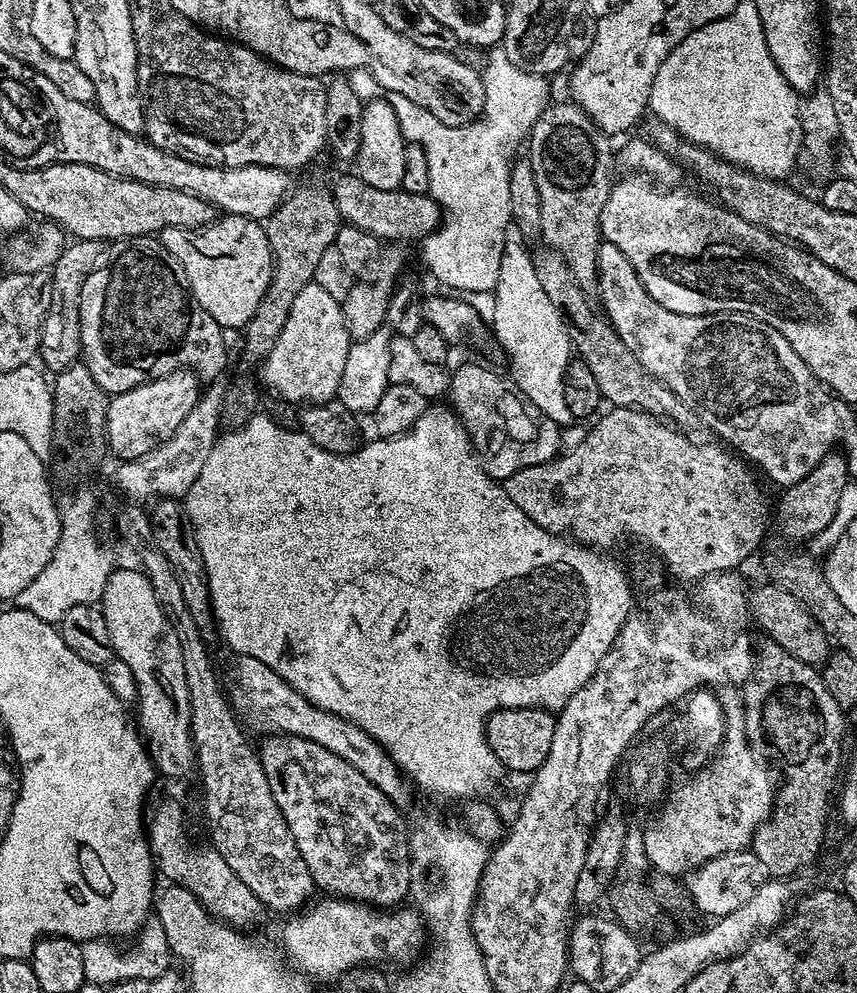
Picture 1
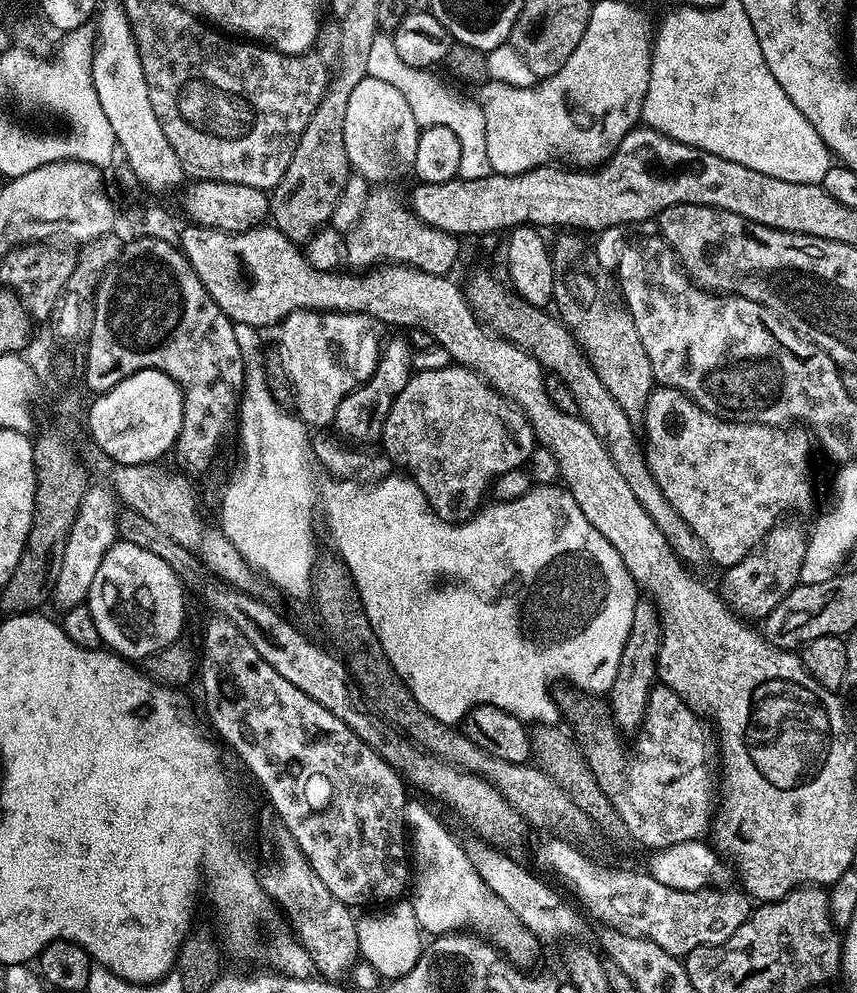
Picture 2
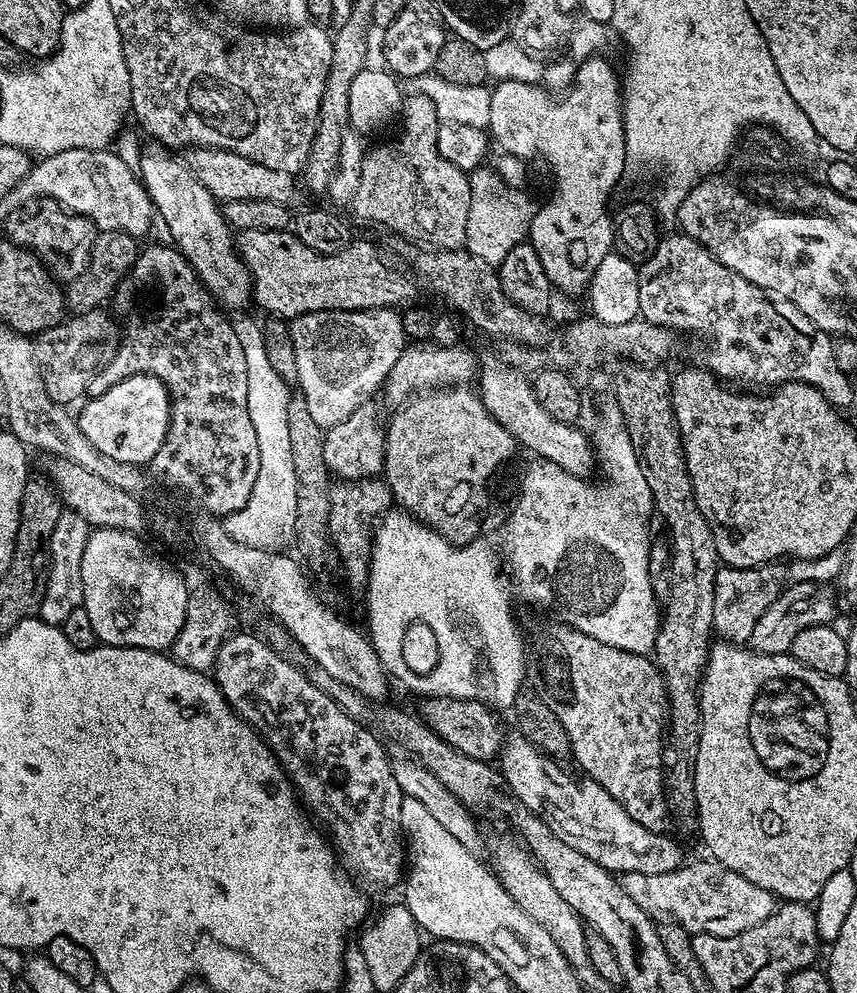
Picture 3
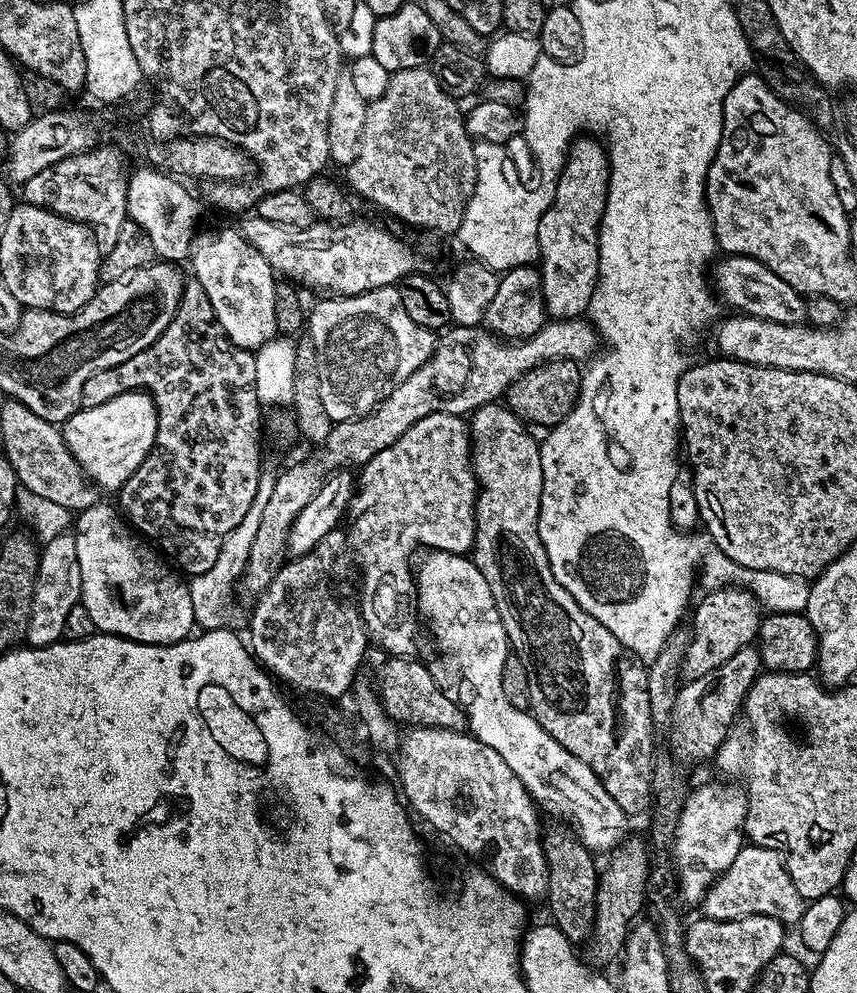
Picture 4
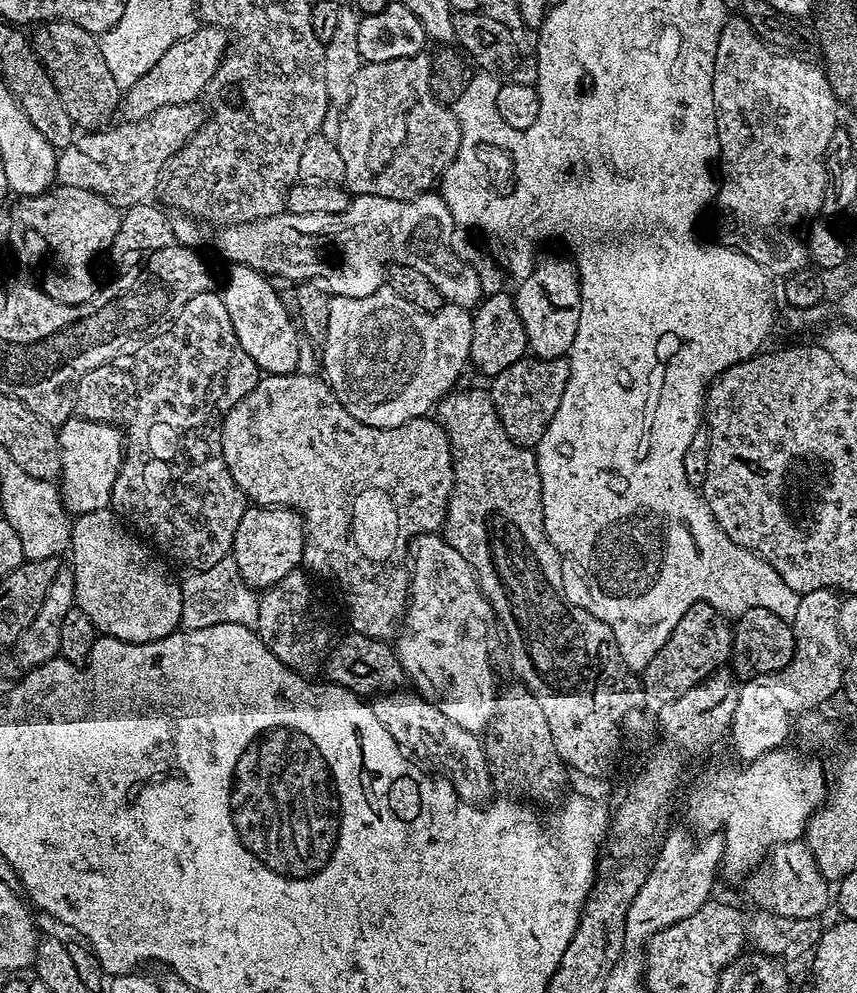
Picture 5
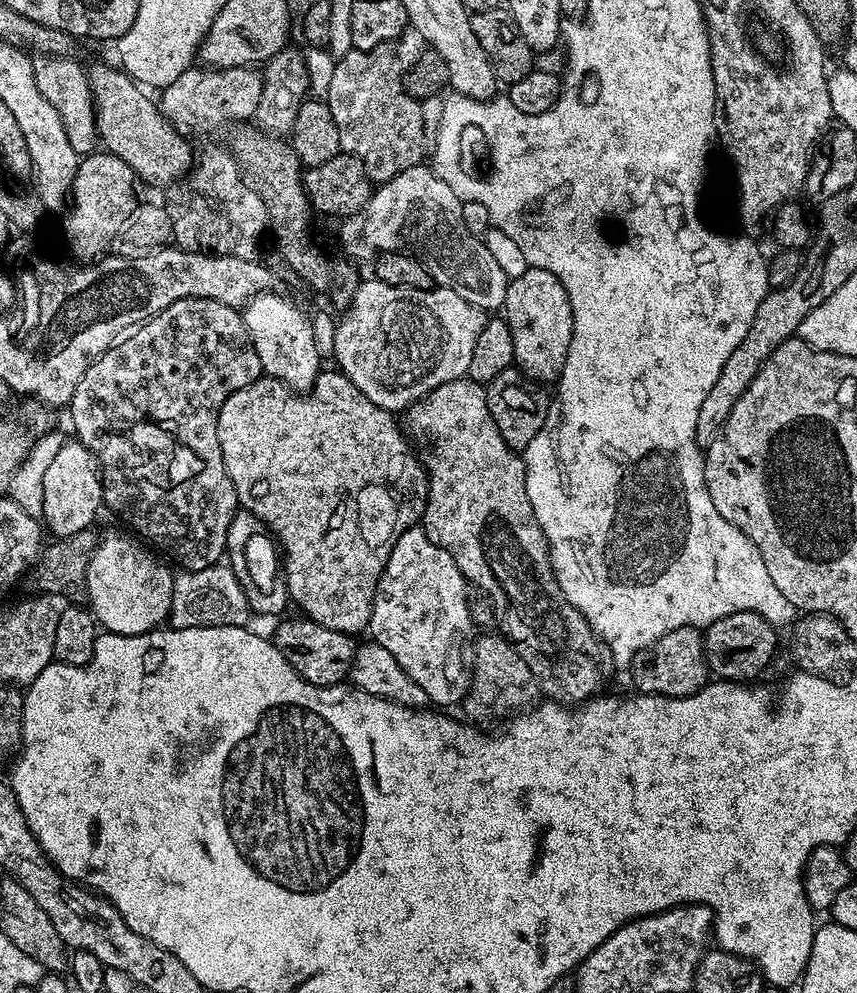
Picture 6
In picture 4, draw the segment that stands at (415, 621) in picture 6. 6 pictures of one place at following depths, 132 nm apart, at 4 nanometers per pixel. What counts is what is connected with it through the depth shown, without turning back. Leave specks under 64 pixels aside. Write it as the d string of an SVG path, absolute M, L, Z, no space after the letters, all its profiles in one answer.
M435 550L427 555L414 572L414 600L437 646L452 656L460 671L454 696L464 711L467 731L503 758L537 805L544 804L550 815L569 820L564 822L575 829L588 849L596 854L611 852L626 836L626 817L618 802L606 794L606 786L582 758L574 758L562 747L531 711L512 706L505 697L502 670L510 645L494 594L490 594L490 582L482 578L482 570L467 555Z

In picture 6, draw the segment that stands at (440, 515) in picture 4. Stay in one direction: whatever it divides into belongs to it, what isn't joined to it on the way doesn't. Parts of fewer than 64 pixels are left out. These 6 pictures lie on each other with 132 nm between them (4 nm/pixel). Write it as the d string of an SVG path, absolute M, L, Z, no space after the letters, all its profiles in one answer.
M339 370L321 371L307 394L293 392L274 377L262 375L240 390L229 394L222 404L218 414L218 442L222 446L222 458L230 474L230 482L234 482L239 507L264 525L282 553L282 580L288 583L289 598L304 611L301 613L307 619L318 622L330 630L349 634L357 634L356 632L360 631L363 633L372 617L376 587L392 553L392 545L396 543L397 536L407 528L413 527L423 517L424 507L428 501L428 474L423 459L410 443L401 421L393 413L374 406L374 402L370 402L370 398L366 398L366 394L362 394L362 390L358 390L358 386L354 386L354 382L350 382L350 378L346 378Z

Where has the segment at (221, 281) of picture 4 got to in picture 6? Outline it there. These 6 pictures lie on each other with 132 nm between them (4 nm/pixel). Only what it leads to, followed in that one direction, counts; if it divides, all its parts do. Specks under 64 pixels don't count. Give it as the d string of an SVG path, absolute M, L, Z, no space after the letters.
M265 292L256 296L243 309L244 329L257 351L263 375L272 376L293 392L307 393L314 386L316 377L322 371L320 348L316 345L316 332L308 316L296 304L276 292Z

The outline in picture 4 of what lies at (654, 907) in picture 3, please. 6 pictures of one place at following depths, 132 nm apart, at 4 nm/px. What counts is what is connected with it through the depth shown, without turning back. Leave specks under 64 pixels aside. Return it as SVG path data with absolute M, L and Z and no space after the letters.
M741 847L738 858L712 885L702 901L703 915L710 920L737 920L743 916L769 916L785 926L795 925L804 913L806 901L784 869L781 853L775 848Z

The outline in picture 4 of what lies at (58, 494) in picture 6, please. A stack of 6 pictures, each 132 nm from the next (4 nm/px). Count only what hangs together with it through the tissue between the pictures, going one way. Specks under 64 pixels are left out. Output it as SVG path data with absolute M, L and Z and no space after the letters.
M123 392L102 406L81 407L71 413L62 425L64 441L74 454L78 466L82 466L85 476L96 485L112 494L120 488L142 466L146 454L154 446L156 437L156 403L147 392Z

